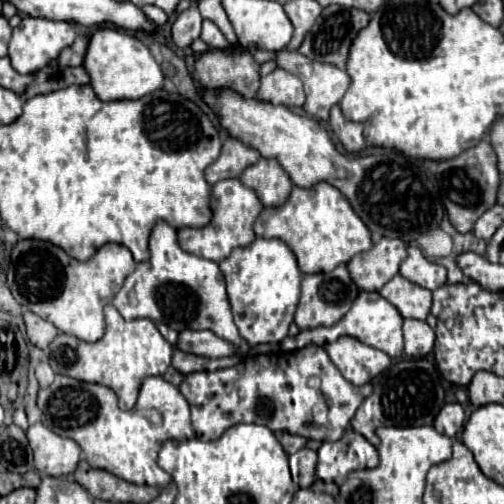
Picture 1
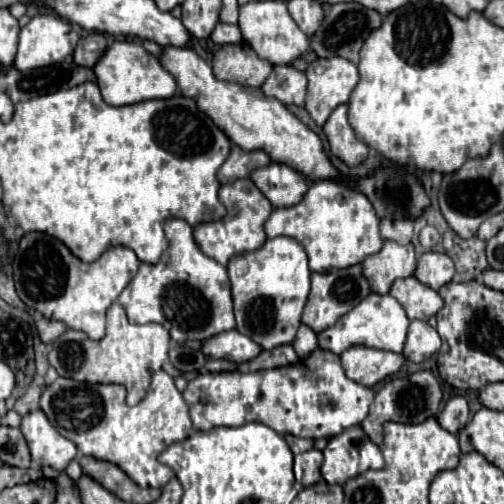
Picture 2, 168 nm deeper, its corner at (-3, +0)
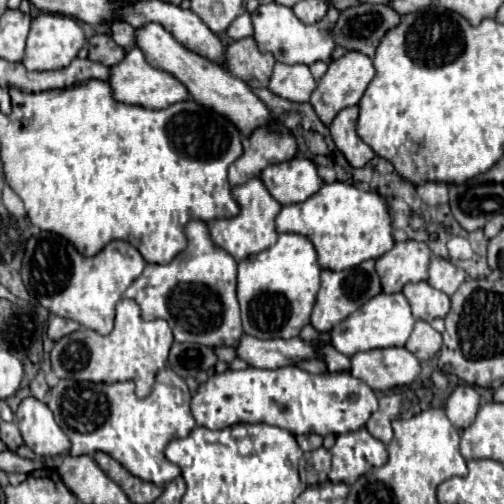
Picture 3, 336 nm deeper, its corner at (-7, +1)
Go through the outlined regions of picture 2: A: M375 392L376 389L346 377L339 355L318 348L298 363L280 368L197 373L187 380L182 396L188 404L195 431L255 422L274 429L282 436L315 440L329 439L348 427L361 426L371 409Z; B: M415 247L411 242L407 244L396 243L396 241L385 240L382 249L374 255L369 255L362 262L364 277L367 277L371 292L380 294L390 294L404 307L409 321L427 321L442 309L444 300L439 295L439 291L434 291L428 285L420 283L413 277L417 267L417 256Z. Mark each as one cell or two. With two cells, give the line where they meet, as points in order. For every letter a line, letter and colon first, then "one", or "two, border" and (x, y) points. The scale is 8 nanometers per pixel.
A: one
B: two, border (412, 276), (398, 278), (389, 288), (389, 293)

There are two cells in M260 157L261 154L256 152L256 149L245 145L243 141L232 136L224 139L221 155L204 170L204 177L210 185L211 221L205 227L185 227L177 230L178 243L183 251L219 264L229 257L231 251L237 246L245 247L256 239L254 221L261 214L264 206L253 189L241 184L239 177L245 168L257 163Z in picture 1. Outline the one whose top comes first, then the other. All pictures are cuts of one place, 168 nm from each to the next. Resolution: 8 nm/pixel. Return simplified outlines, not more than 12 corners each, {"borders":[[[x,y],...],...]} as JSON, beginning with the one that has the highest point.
{"borders":[[[232,136],[204,170],[207,184],[239,178],[261,154]],[[239,178],[210,186],[205,227],[177,230],[183,251],[221,263],[256,239],[264,206]]]}

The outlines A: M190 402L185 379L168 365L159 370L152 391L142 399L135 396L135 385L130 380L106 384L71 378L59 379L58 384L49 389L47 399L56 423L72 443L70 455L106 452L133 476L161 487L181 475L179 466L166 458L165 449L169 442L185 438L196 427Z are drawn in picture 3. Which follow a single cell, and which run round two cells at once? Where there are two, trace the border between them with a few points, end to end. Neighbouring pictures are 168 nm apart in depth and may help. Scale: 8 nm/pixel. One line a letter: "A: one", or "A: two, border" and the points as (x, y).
A: one

